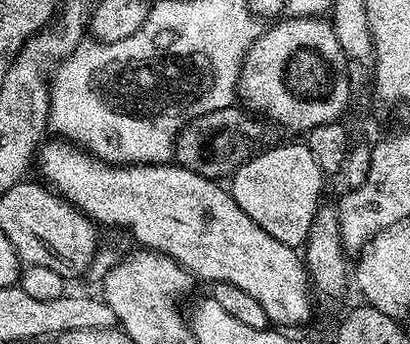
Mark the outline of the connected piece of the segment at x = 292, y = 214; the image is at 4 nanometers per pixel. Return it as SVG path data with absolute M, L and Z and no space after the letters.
M307 143L280 144L277 148L268 148L265 152L249 155L248 159L232 173L230 177L230 191L234 202L243 210L250 219L270 238L278 238L278 242L300 246L305 243L307 232L311 228L316 209L321 206L320 195L324 192L326 173L314 162L314 154L310 154Z

